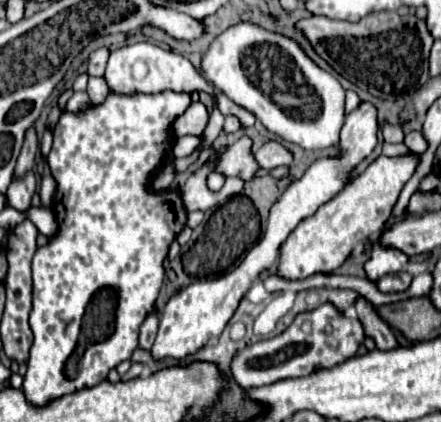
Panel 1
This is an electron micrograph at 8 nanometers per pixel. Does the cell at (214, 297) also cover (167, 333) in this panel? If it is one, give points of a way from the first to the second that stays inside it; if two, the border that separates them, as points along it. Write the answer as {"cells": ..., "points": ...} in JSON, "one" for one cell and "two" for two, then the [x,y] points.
{"cells":"one","points":[[189,313]]}

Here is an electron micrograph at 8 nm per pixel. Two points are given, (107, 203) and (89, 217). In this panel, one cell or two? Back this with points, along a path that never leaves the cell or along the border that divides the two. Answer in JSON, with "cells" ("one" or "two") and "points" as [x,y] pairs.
{"cells":"one","points":[[76,210],[87,218]]}

